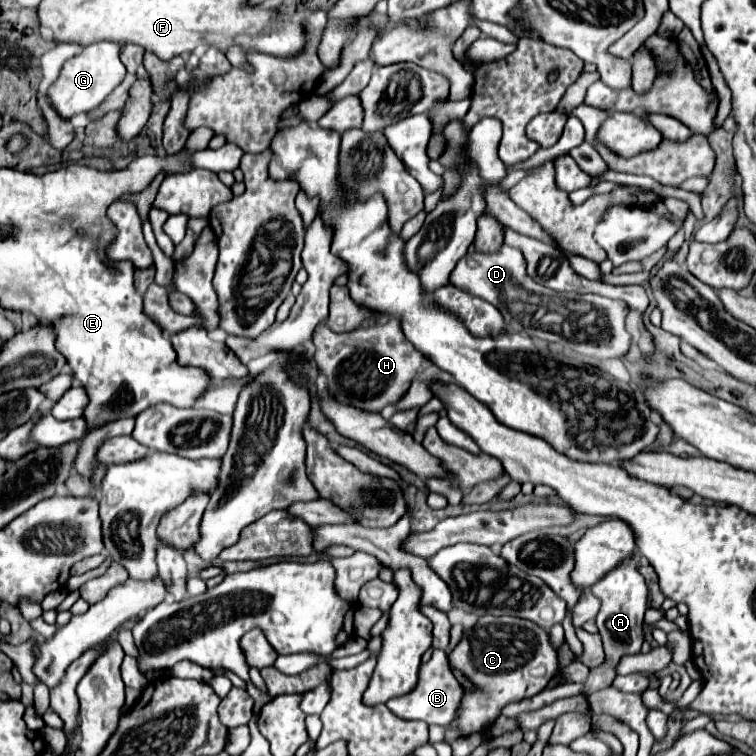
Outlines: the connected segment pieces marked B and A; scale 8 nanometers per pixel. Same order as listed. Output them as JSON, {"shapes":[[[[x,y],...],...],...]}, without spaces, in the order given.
{"shapes":[[[[433,649],[431,661],[421,665],[419,669],[419,683],[413,693],[407,693],[405,697],[395,697],[393,701],[387,701],[387,707],[391,713],[395,713],[401,719],[419,719],[427,725],[449,725],[449,721],[457,719],[457,711],[461,707],[463,689],[457,685],[453,673],[447,665],[447,655],[441,649]]],[[[633,555],[625,561],[621,561],[615,569],[611,569],[601,581],[597,581],[591,591],[601,599],[601,609],[597,613],[597,627],[599,635],[603,639],[605,649],[605,663],[593,669],[587,677],[585,691],[597,691],[603,687],[609,687],[615,677],[615,665],[623,655],[639,653],[641,643],[645,639],[643,635],[643,613],[647,609],[647,585],[643,575],[637,571],[637,559],[639,555]]]]}

